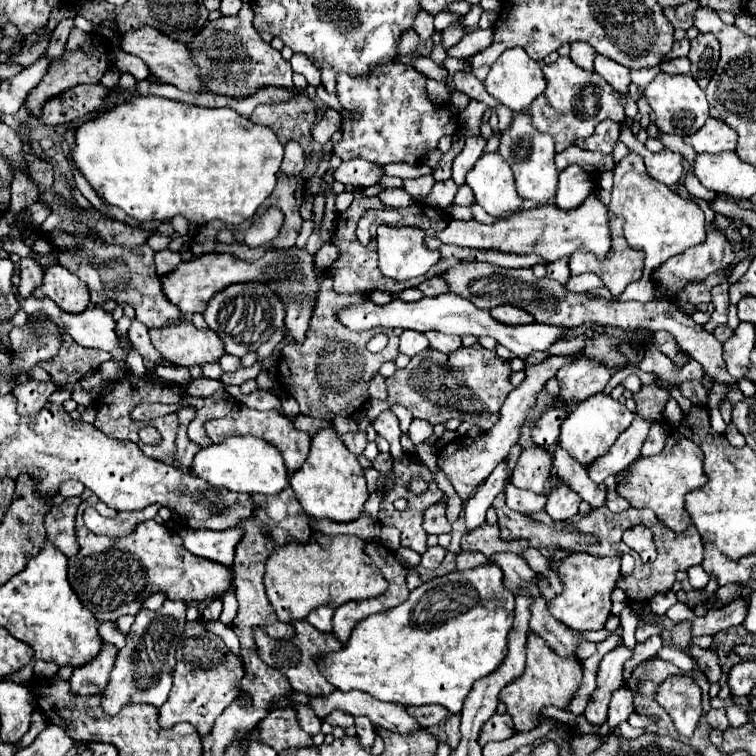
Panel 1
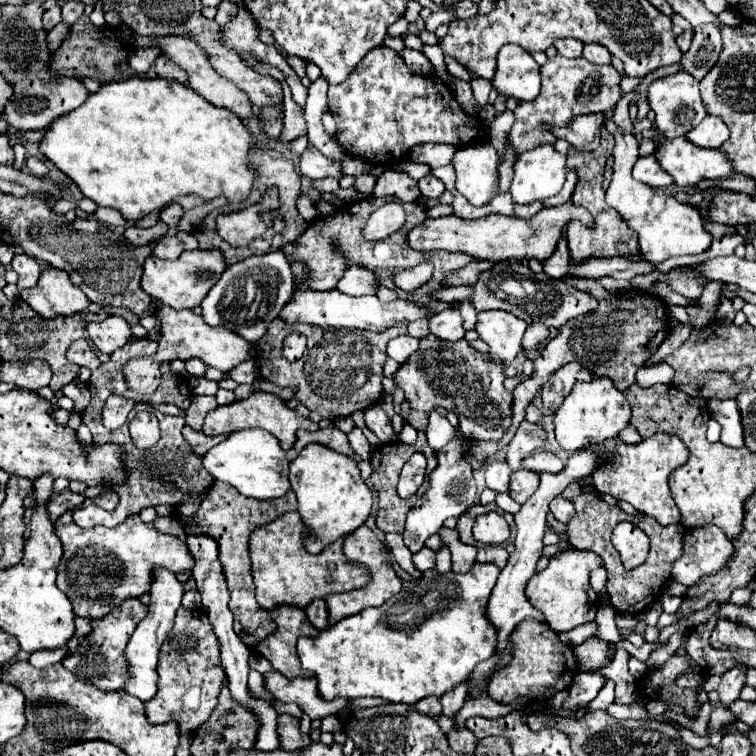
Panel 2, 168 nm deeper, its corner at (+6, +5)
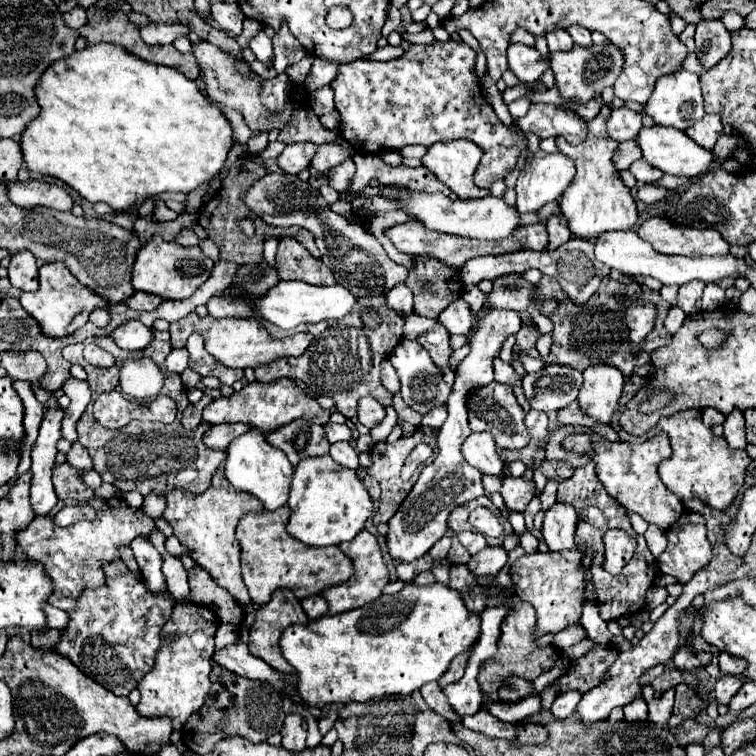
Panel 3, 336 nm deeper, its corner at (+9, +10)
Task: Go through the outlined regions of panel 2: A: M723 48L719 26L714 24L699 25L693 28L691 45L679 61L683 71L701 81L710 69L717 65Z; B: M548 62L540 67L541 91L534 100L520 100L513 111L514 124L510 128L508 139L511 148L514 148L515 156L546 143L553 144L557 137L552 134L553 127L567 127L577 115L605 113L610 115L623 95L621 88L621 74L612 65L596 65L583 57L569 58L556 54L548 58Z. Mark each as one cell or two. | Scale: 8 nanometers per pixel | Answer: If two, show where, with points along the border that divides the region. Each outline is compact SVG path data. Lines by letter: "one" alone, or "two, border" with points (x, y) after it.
A: one
B: one

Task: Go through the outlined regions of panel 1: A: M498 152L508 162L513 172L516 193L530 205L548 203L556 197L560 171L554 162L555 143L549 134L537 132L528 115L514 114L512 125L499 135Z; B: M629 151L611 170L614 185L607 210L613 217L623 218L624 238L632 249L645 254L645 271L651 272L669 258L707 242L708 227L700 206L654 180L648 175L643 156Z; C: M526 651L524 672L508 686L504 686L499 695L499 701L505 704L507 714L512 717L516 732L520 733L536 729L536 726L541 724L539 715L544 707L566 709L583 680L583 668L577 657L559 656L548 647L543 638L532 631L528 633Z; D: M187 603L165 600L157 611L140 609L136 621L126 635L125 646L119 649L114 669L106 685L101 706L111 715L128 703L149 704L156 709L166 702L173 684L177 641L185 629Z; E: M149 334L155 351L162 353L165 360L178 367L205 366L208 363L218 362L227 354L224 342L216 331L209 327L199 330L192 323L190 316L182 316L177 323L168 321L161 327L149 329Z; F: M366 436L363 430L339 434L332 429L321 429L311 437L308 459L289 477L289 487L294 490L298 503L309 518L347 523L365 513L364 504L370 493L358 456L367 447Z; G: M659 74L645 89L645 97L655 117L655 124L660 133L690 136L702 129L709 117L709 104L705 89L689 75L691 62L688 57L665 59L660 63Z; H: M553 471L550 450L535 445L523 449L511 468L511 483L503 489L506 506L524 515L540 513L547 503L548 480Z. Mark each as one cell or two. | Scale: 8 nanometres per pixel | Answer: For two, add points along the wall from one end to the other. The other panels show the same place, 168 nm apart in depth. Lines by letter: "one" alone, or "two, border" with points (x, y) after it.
A: one
B: one
C: one
D: one
E: one
F: two, border (340, 434), (340, 441), (357, 457)
G: two, border (661, 71), (671, 74), (688, 75)
H: two, border (510, 483), (520, 488), (530, 489), (535, 493), (545, 494)

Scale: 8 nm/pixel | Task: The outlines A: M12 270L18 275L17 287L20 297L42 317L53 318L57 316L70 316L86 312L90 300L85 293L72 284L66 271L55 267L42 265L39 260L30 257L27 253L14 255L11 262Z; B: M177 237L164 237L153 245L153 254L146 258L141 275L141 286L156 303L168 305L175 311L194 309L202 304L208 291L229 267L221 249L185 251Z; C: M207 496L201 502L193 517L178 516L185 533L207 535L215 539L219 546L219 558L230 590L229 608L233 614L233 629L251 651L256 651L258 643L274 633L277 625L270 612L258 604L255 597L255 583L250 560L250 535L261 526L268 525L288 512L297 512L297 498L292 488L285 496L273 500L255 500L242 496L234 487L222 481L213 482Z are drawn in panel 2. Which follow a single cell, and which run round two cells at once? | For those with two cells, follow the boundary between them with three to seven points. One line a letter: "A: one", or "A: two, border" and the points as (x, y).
A: two, border (42, 266), (36, 284), (19, 290)
B: two, border (184, 249), (173, 259), (159, 258), (153, 253)
C: one

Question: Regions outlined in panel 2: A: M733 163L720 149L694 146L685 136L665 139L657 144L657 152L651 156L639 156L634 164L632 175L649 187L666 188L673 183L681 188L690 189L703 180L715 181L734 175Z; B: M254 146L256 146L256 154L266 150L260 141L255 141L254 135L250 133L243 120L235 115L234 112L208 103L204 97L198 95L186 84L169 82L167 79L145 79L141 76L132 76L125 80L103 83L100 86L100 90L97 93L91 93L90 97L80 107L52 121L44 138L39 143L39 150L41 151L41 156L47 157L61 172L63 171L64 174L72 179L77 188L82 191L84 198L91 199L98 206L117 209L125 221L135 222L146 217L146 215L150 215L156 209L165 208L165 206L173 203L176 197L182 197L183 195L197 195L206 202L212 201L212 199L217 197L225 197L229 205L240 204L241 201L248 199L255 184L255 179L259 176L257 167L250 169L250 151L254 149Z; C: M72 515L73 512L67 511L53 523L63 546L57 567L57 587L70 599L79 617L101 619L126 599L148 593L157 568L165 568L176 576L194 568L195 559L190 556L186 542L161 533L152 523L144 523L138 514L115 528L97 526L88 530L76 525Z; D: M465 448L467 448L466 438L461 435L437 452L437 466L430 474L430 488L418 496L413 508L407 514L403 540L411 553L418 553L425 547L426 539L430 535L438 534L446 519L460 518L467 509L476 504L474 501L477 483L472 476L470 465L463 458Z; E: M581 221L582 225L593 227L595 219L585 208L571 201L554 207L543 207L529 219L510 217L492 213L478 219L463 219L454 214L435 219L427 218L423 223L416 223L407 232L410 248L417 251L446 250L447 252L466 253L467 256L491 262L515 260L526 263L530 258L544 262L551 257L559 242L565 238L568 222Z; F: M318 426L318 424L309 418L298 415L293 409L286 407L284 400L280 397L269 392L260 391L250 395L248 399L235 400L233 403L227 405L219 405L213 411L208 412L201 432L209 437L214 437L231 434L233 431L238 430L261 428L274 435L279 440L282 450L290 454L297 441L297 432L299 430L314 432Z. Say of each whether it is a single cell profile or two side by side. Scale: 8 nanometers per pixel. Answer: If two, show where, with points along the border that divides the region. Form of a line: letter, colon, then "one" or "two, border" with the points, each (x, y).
A: two, border (656, 153), (658, 164), (672, 177), (674, 182)
B: one
C: one
D: one
E: one
F: one

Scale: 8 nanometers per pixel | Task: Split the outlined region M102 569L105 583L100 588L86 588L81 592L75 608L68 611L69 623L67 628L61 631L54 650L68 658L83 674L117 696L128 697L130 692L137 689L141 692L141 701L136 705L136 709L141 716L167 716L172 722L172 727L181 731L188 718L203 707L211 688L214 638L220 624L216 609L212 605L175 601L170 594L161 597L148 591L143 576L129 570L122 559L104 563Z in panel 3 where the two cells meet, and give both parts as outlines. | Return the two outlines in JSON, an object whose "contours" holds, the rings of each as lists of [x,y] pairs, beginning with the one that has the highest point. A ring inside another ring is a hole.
{"contours":[[[[113,559],[104,563],[102,569],[105,583],[100,588],[86,588],[81,592],[75,608],[68,611],[69,623],[67,628],[61,631],[59,642],[55,644],[54,650],[68,658],[76,668],[101,684],[103,688],[111,690],[117,696],[128,697],[155,666],[156,654],[160,647],[160,633],[171,617],[176,601],[170,594],[161,597],[148,591],[143,576],[129,570],[122,559]]],[[[176,601],[173,613],[160,633],[160,647],[156,654],[155,666],[136,688],[141,692],[141,701],[136,705],[141,716],[146,718],[167,716],[172,722],[172,727],[181,731],[188,718],[203,707],[211,688],[214,638],[219,624],[216,609],[212,605]]]]}

